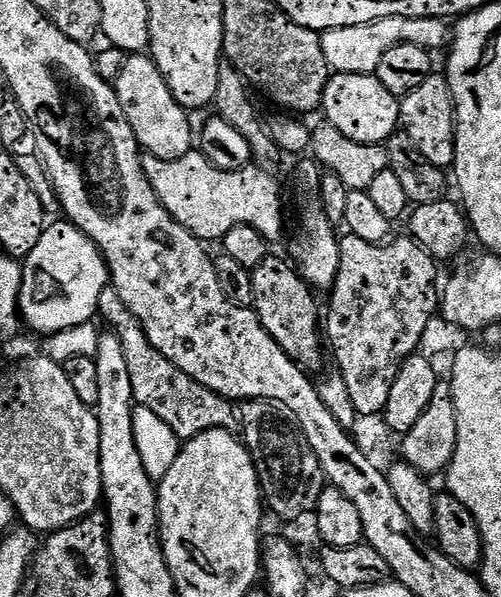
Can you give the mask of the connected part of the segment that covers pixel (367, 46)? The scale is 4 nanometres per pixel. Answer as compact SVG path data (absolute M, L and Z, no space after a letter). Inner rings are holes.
M386 17L373 23L361 23L357 27L324 29L321 33L321 51L325 51L327 65L337 73L374 74L381 55L389 47L401 43L413 43L428 51L436 51L448 44L449 25L442 17Z

